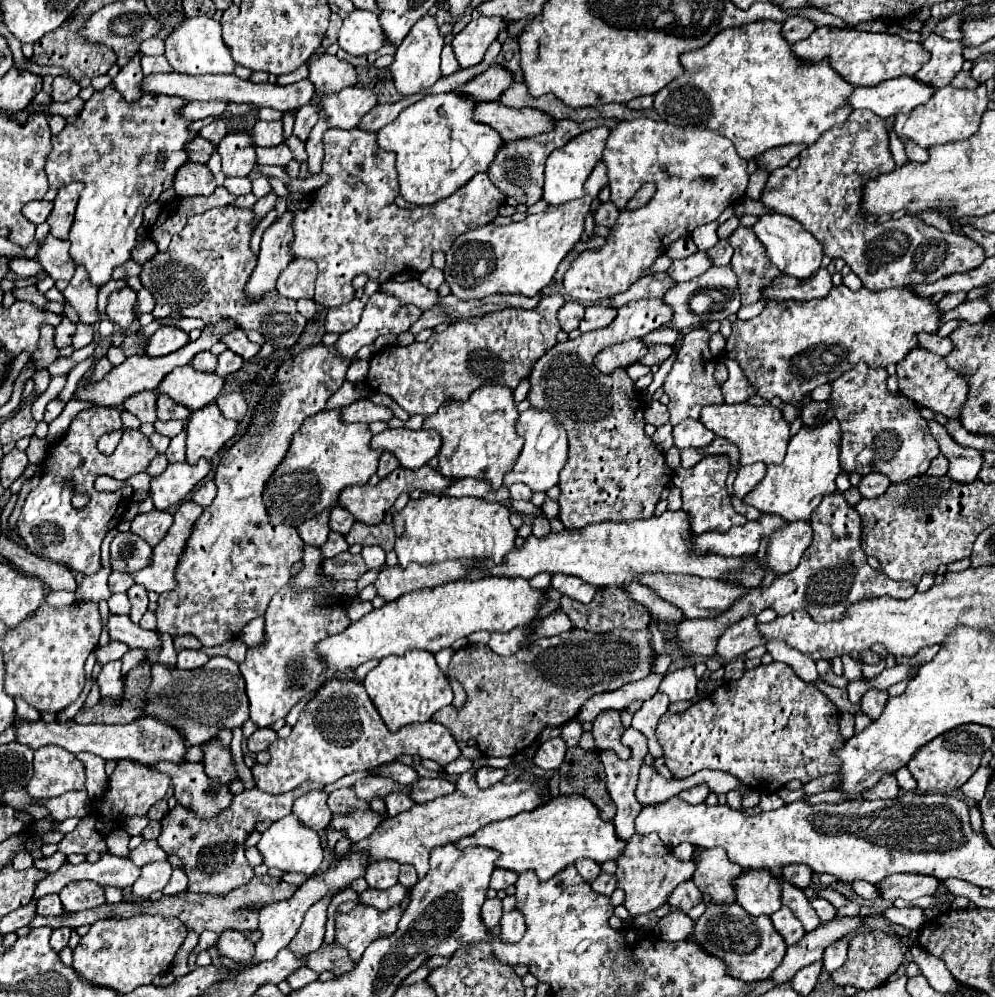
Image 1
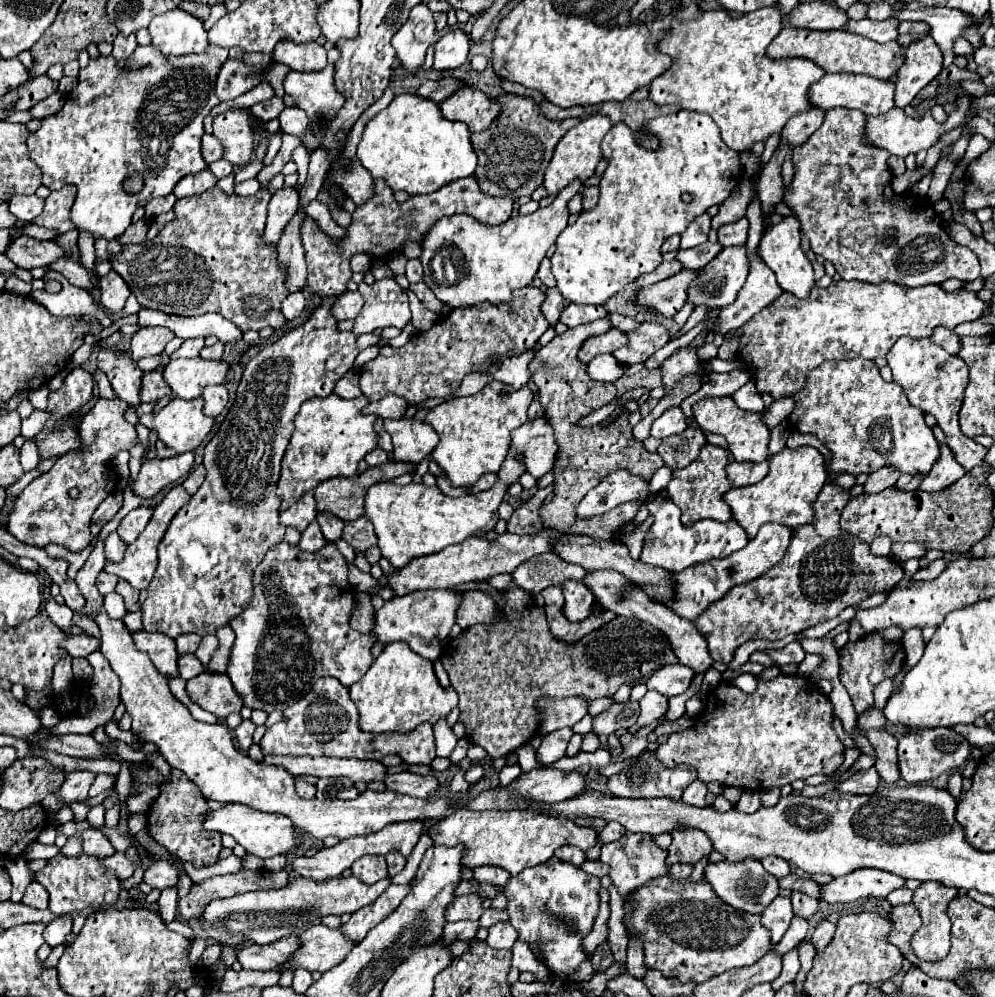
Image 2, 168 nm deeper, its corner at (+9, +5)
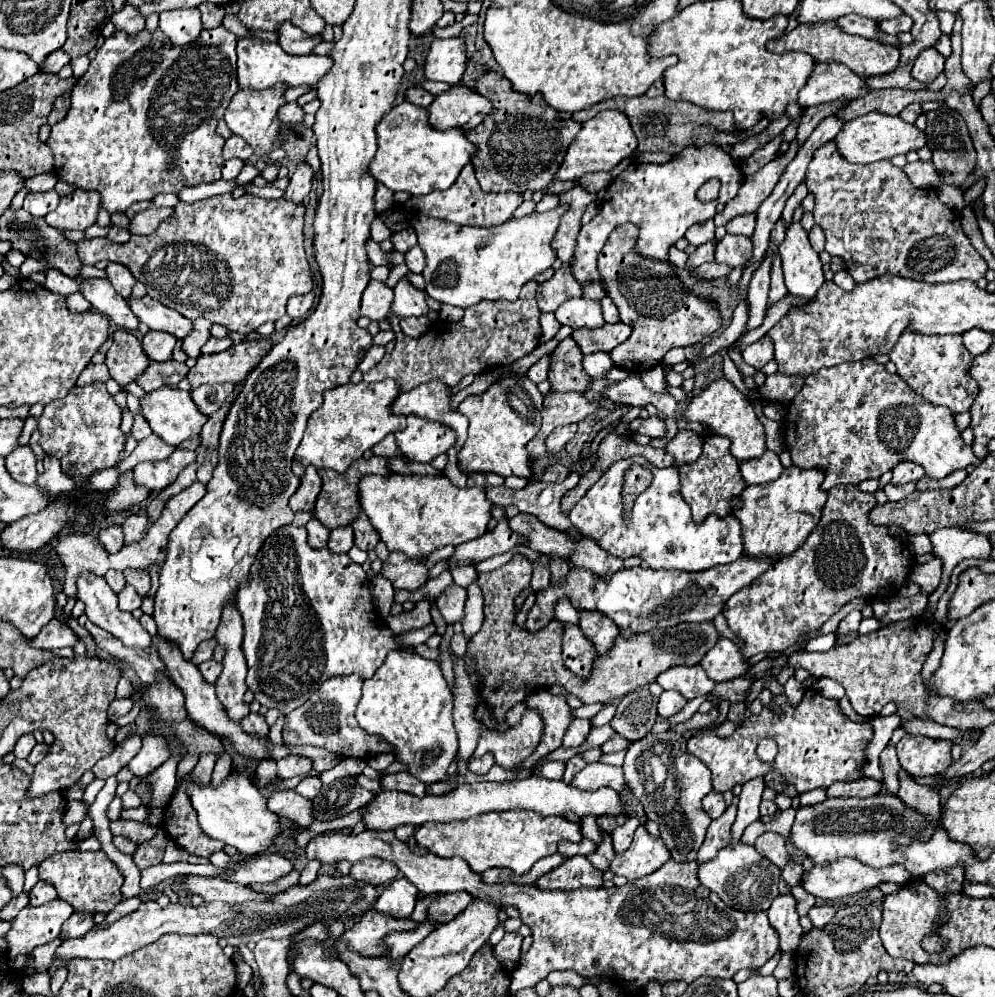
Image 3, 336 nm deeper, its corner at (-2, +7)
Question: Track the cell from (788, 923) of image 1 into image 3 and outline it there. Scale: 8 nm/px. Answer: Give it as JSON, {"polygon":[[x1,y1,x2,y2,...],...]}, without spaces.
{"polygon":[[779,894,773,900,767,914,769,914,769,924,779,934,779,948,783,952,793,954,803,934,803,928,799,924,799,914,795,910,795,898,791,894]]}

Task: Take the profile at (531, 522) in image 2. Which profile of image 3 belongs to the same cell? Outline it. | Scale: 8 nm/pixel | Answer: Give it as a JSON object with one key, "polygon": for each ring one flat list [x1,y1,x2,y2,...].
{"polygon":[[517,514,509,520,509,528,517,532,531,550,537,550,541,554,559,554,567,558,573,550,573,540,569,536,553,528,547,528,535,516]]}

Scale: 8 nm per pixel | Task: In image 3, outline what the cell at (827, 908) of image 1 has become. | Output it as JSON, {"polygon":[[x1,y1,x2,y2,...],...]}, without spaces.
{"polygon":[[801,886,791,888,791,894,793,894,793,898,797,900,797,912,799,912,799,916,807,916,809,908,815,906,815,896,807,894]]}

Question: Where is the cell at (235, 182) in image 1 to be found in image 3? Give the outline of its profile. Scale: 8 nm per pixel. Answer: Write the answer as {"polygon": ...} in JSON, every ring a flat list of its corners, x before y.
{"polygon":[[239,158,227,160,223,166,223,180,235,180,237,174,241,172,241,168,243,168,243,160,239,160]]}

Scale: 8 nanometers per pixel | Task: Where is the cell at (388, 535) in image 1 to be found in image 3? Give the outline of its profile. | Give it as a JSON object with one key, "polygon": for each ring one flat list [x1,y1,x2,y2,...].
{"polygon":[[361,512,353,522,351,522,353,530,355,530,355,546,361,550,373,550,375,544,379,542,375,528,369,524,369,518]]}

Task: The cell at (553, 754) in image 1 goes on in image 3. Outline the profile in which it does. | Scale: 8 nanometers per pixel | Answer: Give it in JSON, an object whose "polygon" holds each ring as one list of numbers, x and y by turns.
{"polygon":[[573,720,573,724,565,732,563,748,577,748,577,746,581,746,585,742,589,730,591,730,591,722,589,720]]}

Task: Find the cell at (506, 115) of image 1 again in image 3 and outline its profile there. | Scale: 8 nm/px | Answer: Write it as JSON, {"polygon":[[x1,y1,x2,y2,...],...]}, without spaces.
{"polygon":[[453,86,435,96,429,108,429,124,437,130,469,130,481,124,489,110,493,110,493,104,485,96,471,92,467,86]]}

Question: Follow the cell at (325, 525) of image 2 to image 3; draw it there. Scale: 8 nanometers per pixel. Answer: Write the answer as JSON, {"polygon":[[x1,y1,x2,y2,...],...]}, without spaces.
{"polygon":[[341,526,337,530,331,530,331,538,327,542,327,548,335,554,347,554,353,546,353,528]]}

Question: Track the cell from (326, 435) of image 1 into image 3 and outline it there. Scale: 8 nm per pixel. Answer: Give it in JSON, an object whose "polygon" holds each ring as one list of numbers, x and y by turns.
{"polygon":[[381,380,375,384,359,382,359,384,343,384,323,394,323,406,315,410,307,422,305,436,293,458,293,472,301,476,307,464,315,468,331,468,337,472,345,472,353,460,359,460,367,448,373,448,387,434,399,432,407,426,405,416,397,416,391,412,393,398,399,396,399,386,395,380]]}

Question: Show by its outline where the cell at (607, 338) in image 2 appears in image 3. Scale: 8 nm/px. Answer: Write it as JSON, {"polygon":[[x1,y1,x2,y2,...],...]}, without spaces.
{"polygon":[[617,322,617,324,603,324,601,328,589,330,573,330,571,338,577,342,583,354,593,354,593,352,611,352,615,346,625,342,631,334,631,326]]}

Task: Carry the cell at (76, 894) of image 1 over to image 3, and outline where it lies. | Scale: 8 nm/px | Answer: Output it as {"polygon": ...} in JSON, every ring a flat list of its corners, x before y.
{"polygon":[[103,850,97,852,55,852,39,866,39,878,53,884,59,898,69,902,75,910,91,910,91,912,111,912,121,900,121,884,123,876,117,866,107,858]]}

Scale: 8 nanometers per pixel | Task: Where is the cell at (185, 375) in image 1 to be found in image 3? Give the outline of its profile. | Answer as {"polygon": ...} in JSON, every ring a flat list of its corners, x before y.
{"polygon":[[253,340,253,342,241,342,237,346,231,346,229,350,221,354,209,354,199,356,195,368,189,372,187,380,193,388,201,384,217,384,217,382,243,382,245,376,269,354,273,348,271,340]]}

